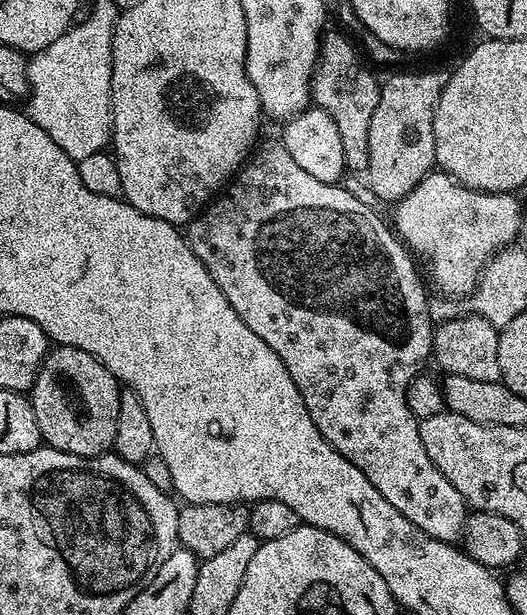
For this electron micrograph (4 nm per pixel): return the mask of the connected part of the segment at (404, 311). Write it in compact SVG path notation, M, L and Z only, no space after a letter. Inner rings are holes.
M282 143L262 145L250 154L249 160L235 174L230 184L186 226L187 245L193 255L197 255L201 263L205 263L205 271L213 275L213 283L221 287L221 295L229 299L229 307L237 311L245 327L249 327L249 331L256 335L261 335L261 339L265 339L265 343L269 343L269 347L277 351L277 359L281 359L281 363L285 363L285 371L293 375L293 383L297 383L301 399L305 399L305 407L309 407L309 416L313 418L317 431L321 431L324 439L342 457L349 459L349 463L353 463L353 467L357 467L357 471L361 471L361 475L365 475L365 479L369 479L369 483L373 483L373 487L377 487L377 491L381 491L381 495L385 495L385 499L389 499L389 503L393 503L393 507L397 507L397 511L401 511L401 515L409 519L409 523L421 527L425 535L438 541L458 542L467 528L469 506L461 491L457 491L457 487L453 487L453 483L449 483L449 479L445 479L445 475L437 471L433 459L429 459L425 443L421 443L420 418L413 415L407 402L407 388L413 378L420 376L422 369L419 368L429 361L433 353L431 309L427 306L427 293L423 290L424 278L421 273L419 278L419 273L415 270L416 258L399 240L392 226L388 222L386 225L357 194L342 189L342 184L330 185L321 183L321 179L313 179L313 175L307 174L293 160L293 155L285 151Z

